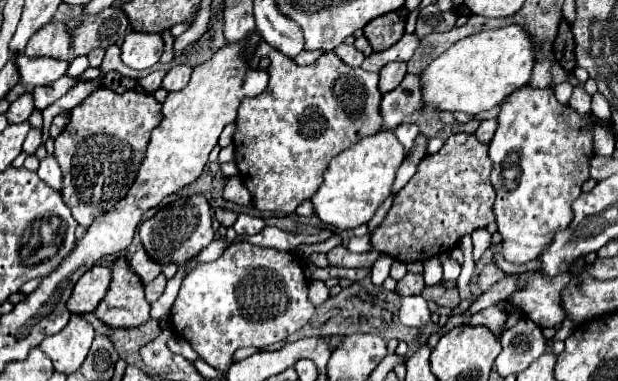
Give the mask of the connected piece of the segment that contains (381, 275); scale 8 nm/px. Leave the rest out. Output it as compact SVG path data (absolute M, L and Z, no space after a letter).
M383 255L375 261L375 265L373 265L373 273L371 273L371 283L373 283L373 285L377 285L377 287L383 285L383 281L389 277L391 263L393 263L391 257L383 257Z

